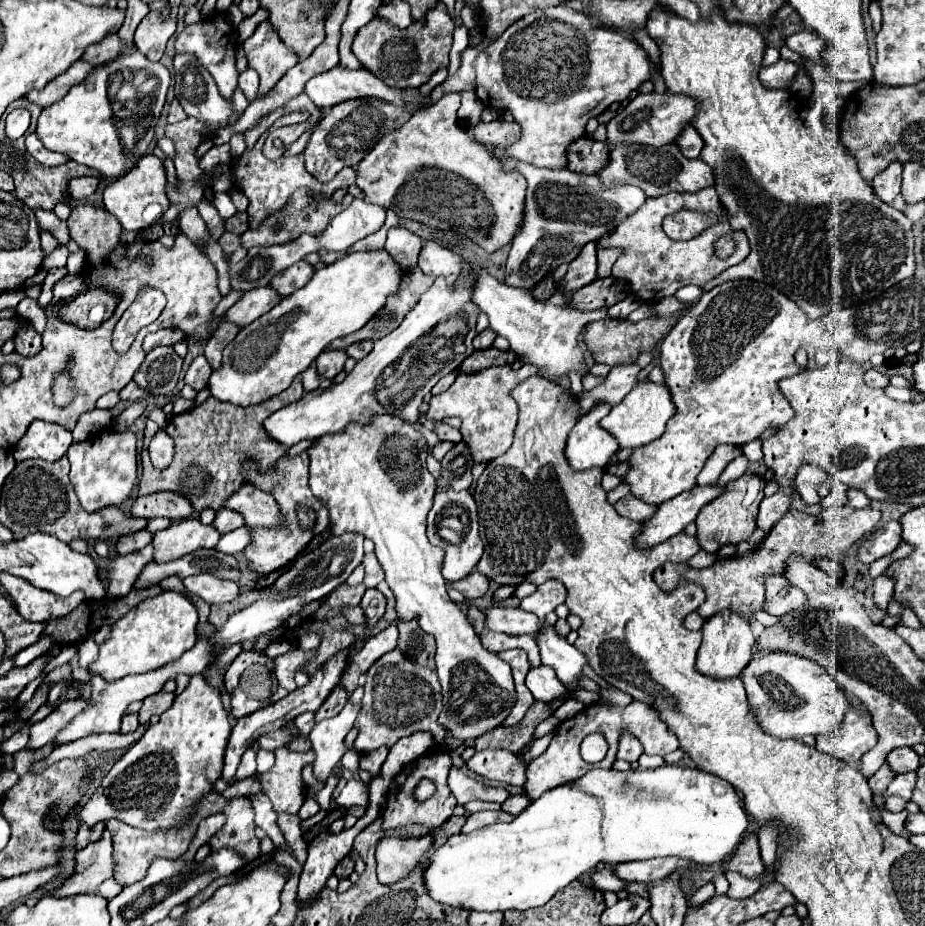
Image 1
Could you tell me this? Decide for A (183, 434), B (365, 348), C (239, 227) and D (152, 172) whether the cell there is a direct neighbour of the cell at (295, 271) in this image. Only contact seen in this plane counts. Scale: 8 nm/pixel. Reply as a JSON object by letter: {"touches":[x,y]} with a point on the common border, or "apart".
{"A":"apart","B":"apart","C":"apart","D":"apart"}

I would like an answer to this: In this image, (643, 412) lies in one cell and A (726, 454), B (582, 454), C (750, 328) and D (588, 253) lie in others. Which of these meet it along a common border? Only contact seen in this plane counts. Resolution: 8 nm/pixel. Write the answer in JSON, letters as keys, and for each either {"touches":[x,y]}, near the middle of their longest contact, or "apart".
{"A":"apart","B":{"touches":[608,431]},"C":{"touches":[667,420]},"D":"apart"}

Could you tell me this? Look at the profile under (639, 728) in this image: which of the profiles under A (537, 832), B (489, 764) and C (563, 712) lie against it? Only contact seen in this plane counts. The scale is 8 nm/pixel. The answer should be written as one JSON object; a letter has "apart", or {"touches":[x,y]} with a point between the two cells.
{"A":{"touches":[571,781]},"B":{"touches":[525,775]},"C":{"touches":[574,715]}}

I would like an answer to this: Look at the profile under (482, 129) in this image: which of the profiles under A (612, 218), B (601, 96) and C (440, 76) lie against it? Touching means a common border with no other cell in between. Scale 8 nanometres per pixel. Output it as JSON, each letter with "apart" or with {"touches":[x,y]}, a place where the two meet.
{"A":{"touches":[497,147]},"B":{"touches":[518,135]},"C":"apart"}

